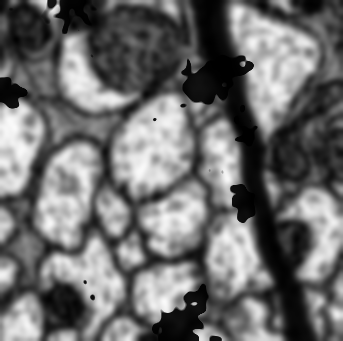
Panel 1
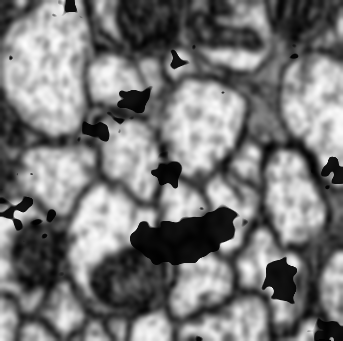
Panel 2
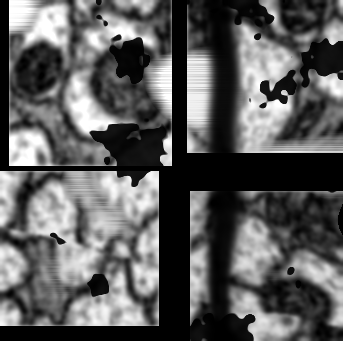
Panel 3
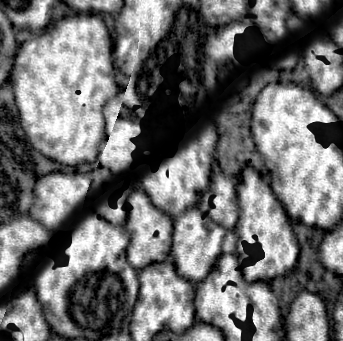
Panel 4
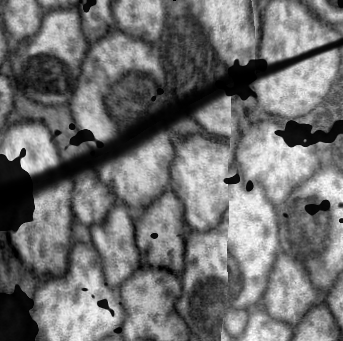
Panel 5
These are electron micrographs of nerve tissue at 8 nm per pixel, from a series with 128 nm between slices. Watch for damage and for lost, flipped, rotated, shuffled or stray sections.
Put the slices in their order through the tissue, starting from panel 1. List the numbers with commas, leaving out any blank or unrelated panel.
1, 3, 5, 4, 2

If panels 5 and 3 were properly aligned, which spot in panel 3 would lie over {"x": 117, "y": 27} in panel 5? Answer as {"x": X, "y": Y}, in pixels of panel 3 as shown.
{"x": 111, "y": 10}

